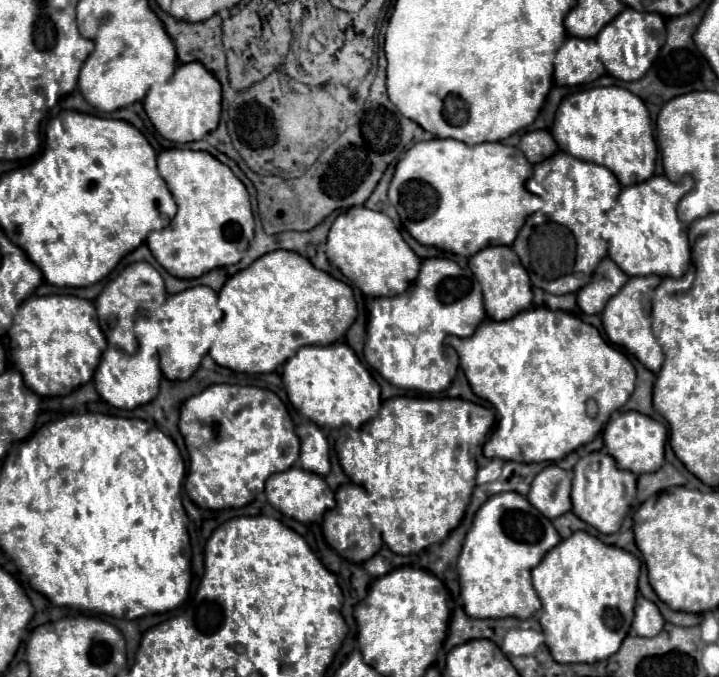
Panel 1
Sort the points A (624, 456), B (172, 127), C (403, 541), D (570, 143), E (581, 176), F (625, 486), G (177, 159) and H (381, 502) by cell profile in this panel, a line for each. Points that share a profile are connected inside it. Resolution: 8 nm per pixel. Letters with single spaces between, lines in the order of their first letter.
A
B
C H
D
E
F
G

